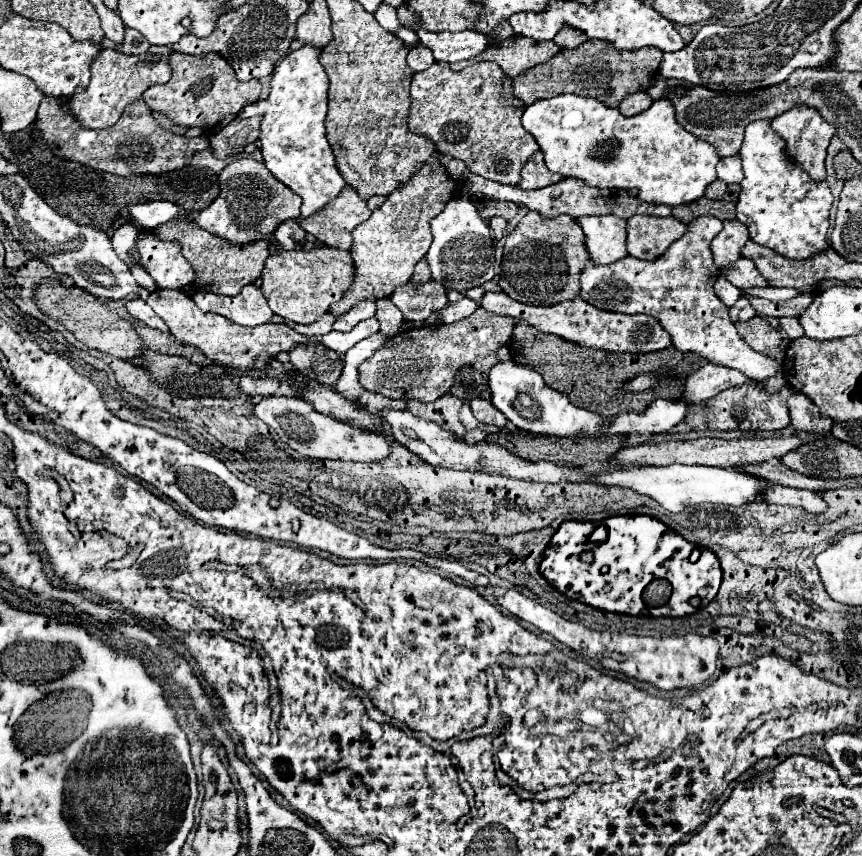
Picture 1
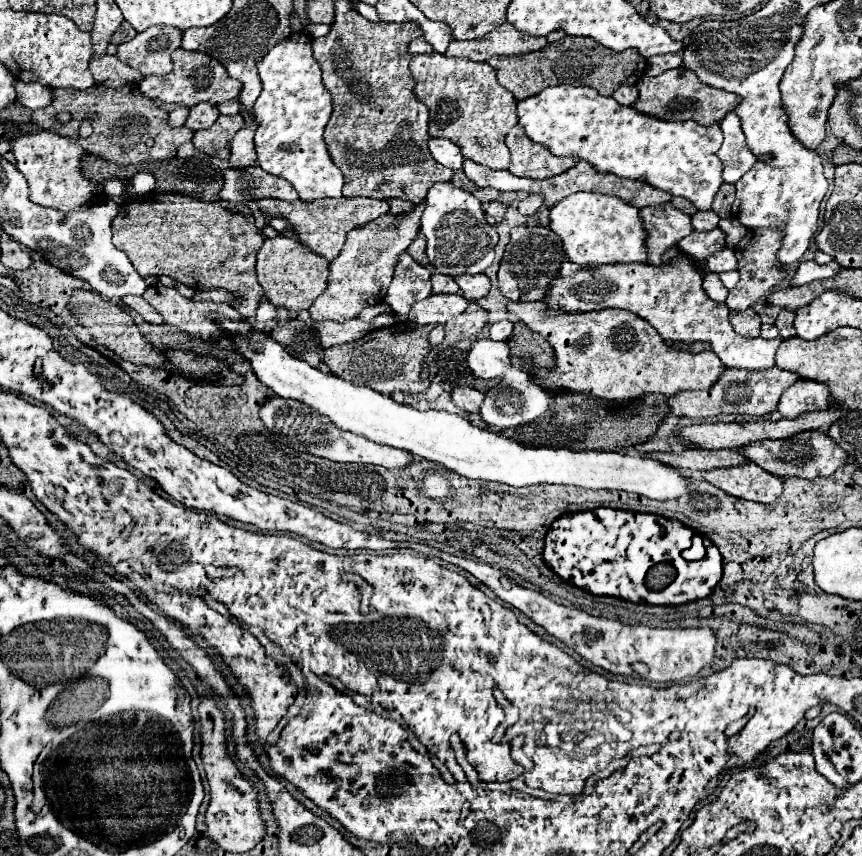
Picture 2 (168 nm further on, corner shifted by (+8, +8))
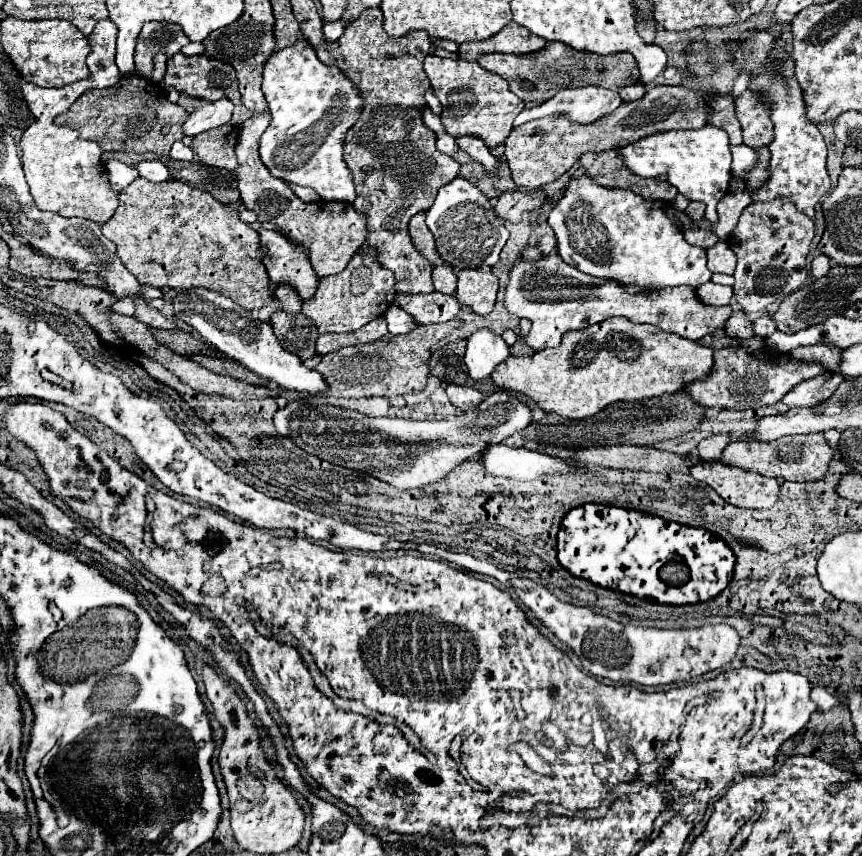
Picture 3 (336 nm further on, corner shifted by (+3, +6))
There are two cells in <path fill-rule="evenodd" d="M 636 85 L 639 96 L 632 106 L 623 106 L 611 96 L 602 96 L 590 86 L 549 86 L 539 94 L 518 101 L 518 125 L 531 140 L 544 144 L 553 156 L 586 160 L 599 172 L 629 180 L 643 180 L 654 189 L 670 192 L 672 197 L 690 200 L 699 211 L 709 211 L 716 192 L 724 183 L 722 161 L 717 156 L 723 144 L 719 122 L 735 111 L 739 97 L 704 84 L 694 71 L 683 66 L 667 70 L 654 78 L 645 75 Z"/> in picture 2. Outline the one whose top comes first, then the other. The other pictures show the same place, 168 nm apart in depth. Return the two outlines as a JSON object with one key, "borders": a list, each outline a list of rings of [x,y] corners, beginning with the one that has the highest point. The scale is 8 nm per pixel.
{"borders":[[[[683,66],[667,70],[654,78],[645,75],[636,85],[639,96],[632,104],[632,108],[640,114],[647,114],[664,121],[692,120],[702,126],[710,126],[719,123],[731,111],[735,111],[739,103],[739,97],[726,90],[704,84],[694,71]]],[[[564,84],[549,86],[548,88],[544,88],[539,94],[518,101],[517,115],[519,127],[526,131],[526,134],[528,134],[531,140],[534,140],[536,143],[544,144],[549,152],[552,152],[553,156],[569,156],[572,159],[586,160],[589,164],[593,164],[593,167],[599,172],[610,173],[620,176],[621,178],[628,178],[629,180],[643,180],[643,182],[650,184],[654,189],[659,188],[659,190],[666,193],[670,192],[672,197],[681,197],[685,198],[685,200],[690,200],[699,211],[709,211],[712,208],[712,201],[717,194],[716,192],[718,192],[718,189],[722,186],[722,183],[724,183],[722,176],[722,161],[720,161],[720,158],[717,156],[717,152],[719,152],[720,147],[723,144],[723,132],[720,123],[710,124],[710,126],[702,126],[692,120],[659,120],[656,117],[636,112],[636,109],[632,108],[632,106],[623,106],[622,104],[619,104],[618,101],[614,100],[611,96],[602,96],[602,94],[599,94],[595,88],[590,86],[572,86]]]]}

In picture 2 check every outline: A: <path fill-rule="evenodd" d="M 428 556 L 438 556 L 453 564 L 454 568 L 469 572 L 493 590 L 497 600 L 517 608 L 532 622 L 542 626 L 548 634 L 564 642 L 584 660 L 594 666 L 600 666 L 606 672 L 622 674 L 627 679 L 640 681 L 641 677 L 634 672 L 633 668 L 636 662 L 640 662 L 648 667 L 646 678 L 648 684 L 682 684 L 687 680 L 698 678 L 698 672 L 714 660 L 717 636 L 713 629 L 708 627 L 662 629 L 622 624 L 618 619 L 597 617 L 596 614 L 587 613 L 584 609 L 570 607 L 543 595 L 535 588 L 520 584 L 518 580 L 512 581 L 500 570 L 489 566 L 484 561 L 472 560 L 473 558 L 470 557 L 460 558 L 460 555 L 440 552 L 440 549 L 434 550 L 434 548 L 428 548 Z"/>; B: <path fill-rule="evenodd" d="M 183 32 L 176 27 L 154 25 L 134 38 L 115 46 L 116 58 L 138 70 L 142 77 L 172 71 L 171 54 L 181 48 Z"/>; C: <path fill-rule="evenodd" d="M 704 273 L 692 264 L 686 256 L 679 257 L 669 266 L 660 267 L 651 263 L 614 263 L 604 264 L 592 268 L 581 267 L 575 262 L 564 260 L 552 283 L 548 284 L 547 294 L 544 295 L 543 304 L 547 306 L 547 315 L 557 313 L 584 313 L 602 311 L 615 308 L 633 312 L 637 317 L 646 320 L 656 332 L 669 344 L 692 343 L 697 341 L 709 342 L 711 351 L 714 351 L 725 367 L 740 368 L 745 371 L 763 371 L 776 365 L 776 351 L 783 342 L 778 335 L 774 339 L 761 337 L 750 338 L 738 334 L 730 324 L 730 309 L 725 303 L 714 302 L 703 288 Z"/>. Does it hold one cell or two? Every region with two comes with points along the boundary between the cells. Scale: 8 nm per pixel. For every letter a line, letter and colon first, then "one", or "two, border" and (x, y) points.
A: one
B: one
C: one

